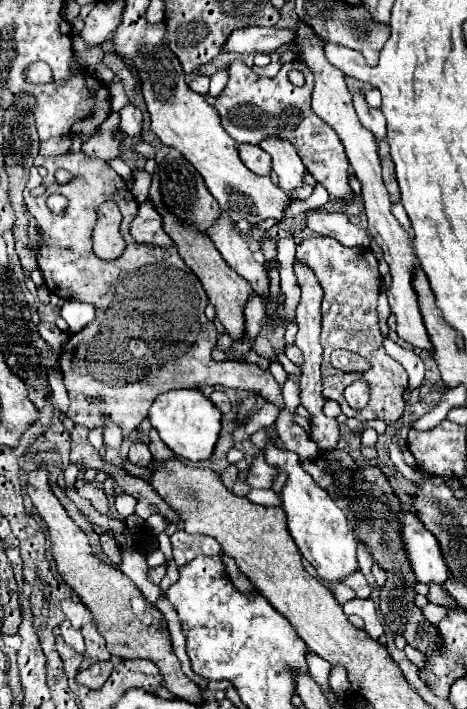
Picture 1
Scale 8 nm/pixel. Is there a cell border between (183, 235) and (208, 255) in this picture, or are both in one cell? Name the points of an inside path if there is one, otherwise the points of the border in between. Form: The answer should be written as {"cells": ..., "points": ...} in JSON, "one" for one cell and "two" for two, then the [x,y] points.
{"cells":"one","points":[[196,245]]}

